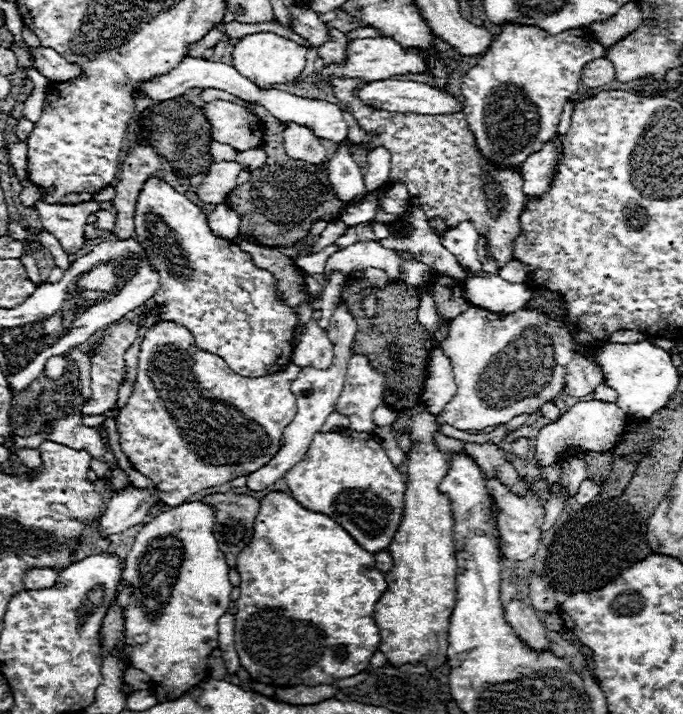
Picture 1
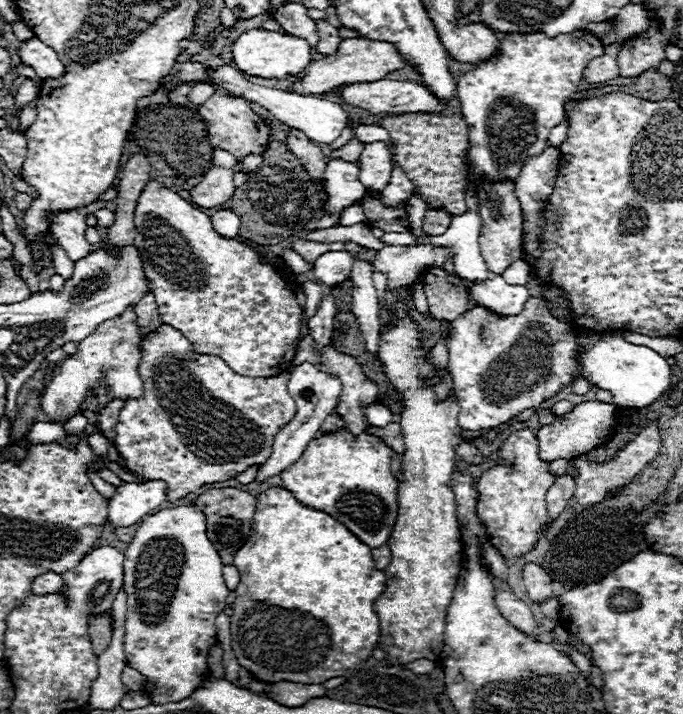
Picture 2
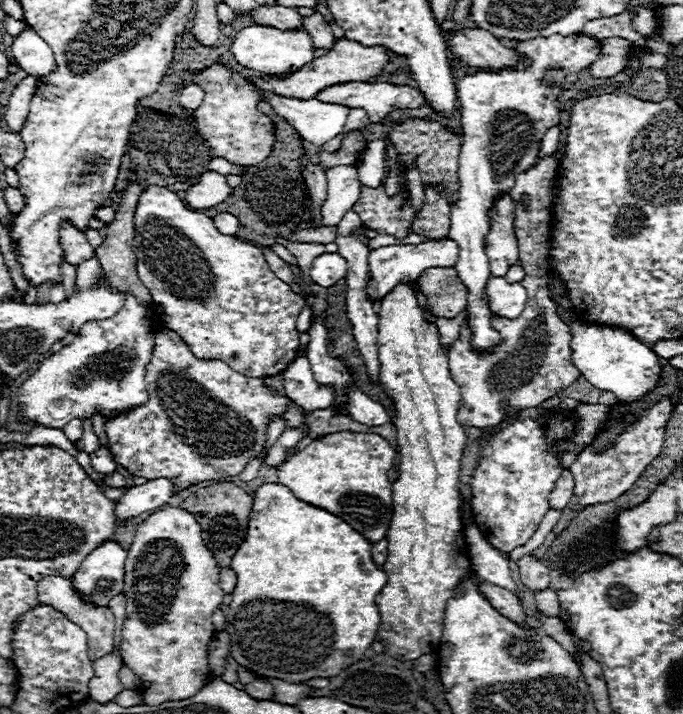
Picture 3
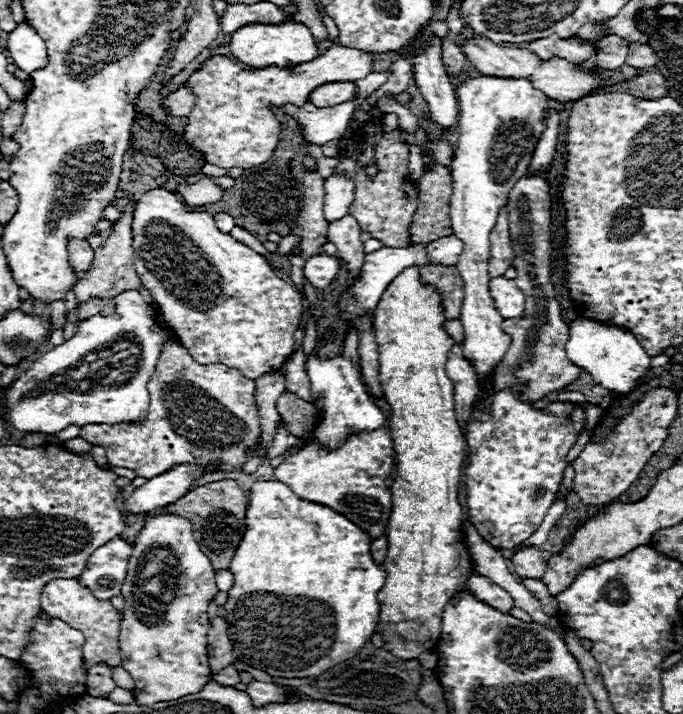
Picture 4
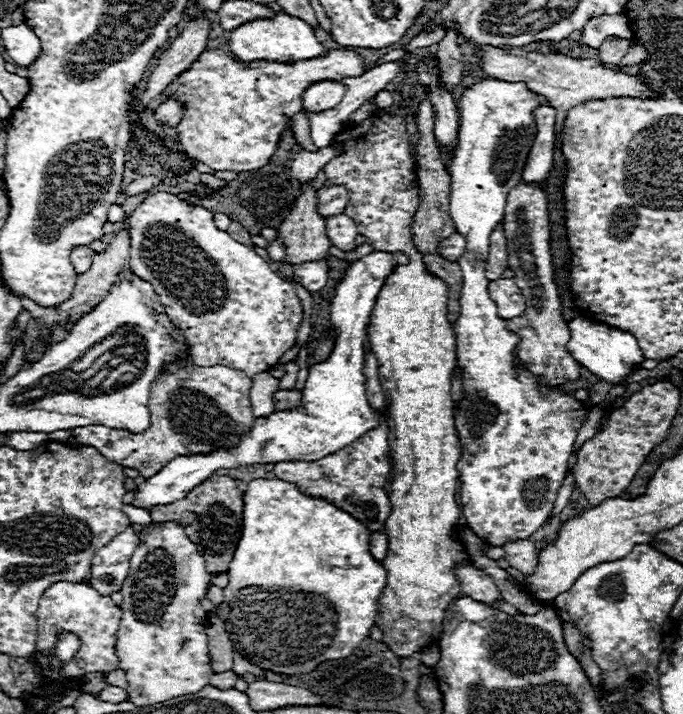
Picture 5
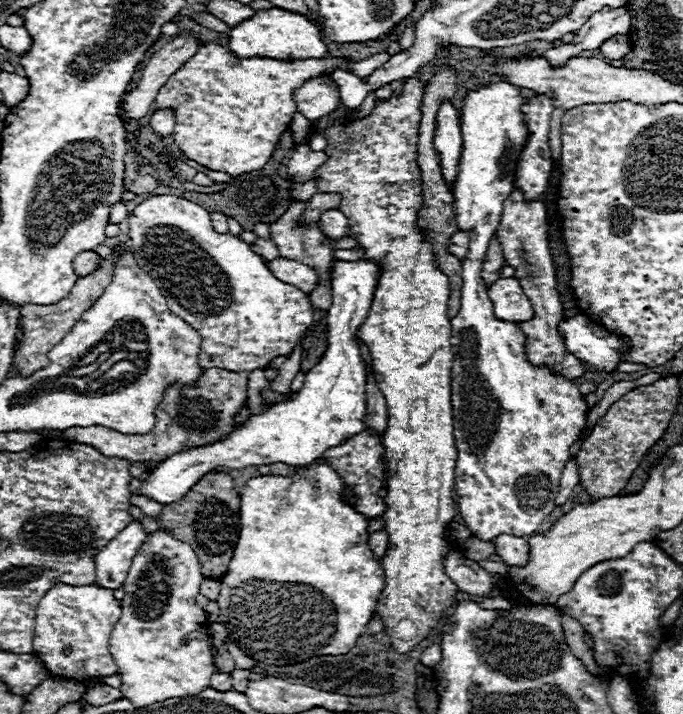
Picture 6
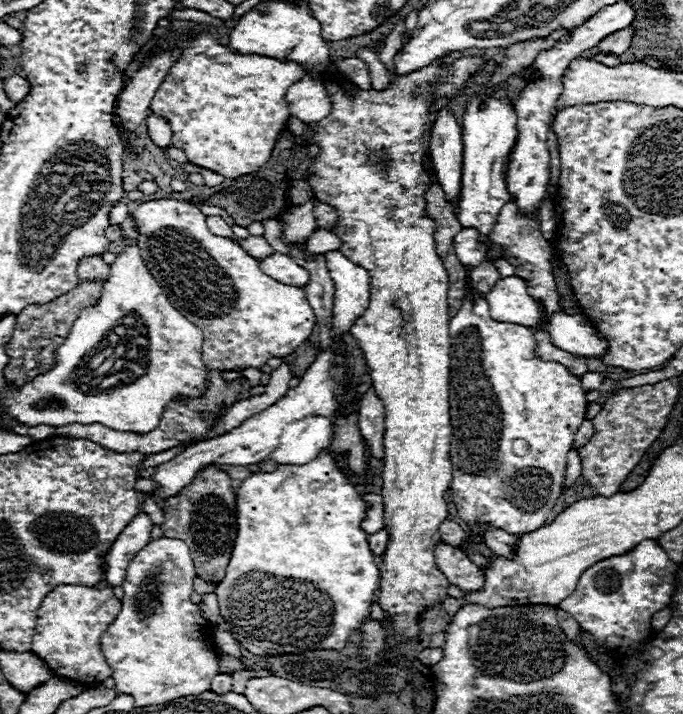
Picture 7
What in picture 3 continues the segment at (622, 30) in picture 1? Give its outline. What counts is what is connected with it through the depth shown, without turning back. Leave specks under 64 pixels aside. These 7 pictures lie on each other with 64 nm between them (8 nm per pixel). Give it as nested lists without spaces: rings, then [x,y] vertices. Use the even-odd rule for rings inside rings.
[[[634,6],[630,10],[632,14],[632,28],[636,32],[640,32],[642,36],[654,36],[658,30],[658,22],[654,16],[654,10],[644,8],[644,6]]]

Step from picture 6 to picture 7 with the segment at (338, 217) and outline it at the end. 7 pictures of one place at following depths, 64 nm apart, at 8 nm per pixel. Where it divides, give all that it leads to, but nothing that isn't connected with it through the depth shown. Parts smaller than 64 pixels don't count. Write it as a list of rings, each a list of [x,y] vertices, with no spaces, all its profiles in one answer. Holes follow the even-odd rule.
[[[318,202],[314,208],[314,214],[318,218],[318,228],[322,230],[334,230],[338,226],[338,212],[332,206]]]

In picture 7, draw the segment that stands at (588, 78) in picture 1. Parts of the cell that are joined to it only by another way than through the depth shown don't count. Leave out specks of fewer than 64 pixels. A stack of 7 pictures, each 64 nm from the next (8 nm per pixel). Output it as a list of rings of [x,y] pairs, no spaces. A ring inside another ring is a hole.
[[[632,26],[624,28],[624,32],[614,32],[612,36],[606,36],[602,42],[600,42],[600,50],[606,52],[606,54],[616,54],[620,56],[622,52],[626,52],[630,48],[630,42],[632,42]]]

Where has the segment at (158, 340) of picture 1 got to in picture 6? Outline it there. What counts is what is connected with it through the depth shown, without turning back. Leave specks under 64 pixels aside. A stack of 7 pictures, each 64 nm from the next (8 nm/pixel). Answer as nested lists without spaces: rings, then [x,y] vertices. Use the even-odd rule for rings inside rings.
[[[204,368],[202,376],[194,386],[172,384],[164,392],[164,400],[156,408],[156,422],[148,434],[122,434],[104,426],[88,426],[88,428],[68,428],[68,440],[80,444],[92,444],[96,450],[104,452],[104,456],[124,458],[128,462],[144,462],[146,472],[158,468],[164,460],[174,456],[176,452],[214,444],[232,434],[238,424],[234,416],[240,408],[246,406],[248,398],[248,374],[232,372],[224,368]]]

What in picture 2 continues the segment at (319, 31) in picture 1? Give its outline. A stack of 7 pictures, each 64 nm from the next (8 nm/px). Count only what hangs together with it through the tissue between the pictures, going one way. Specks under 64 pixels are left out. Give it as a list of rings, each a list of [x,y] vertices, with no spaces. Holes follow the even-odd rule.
[[[290,2],[284,8],[280,8],[276,14],[272,14],[272,18],[290,34],[304,38],[312,50],[316,48],[320,36],[316,30],[316,22],[308,16],[308,8],[300,2]]]

